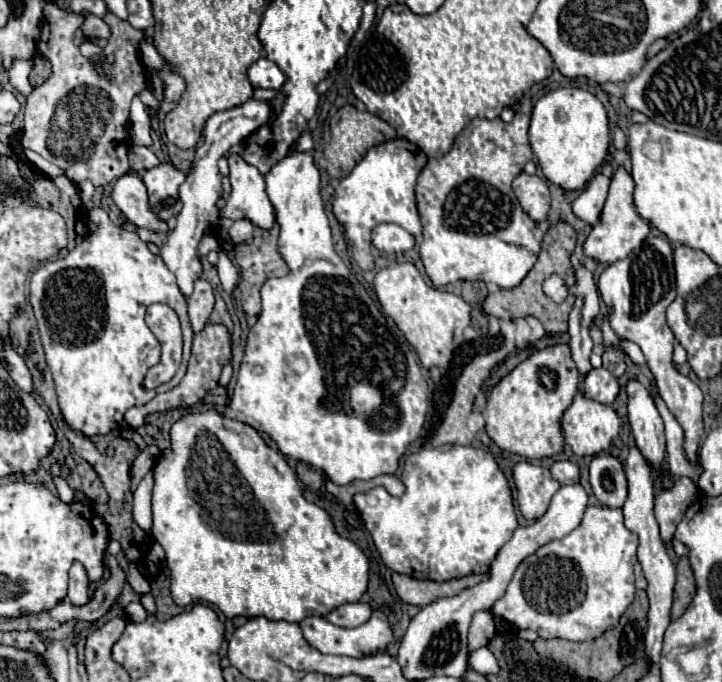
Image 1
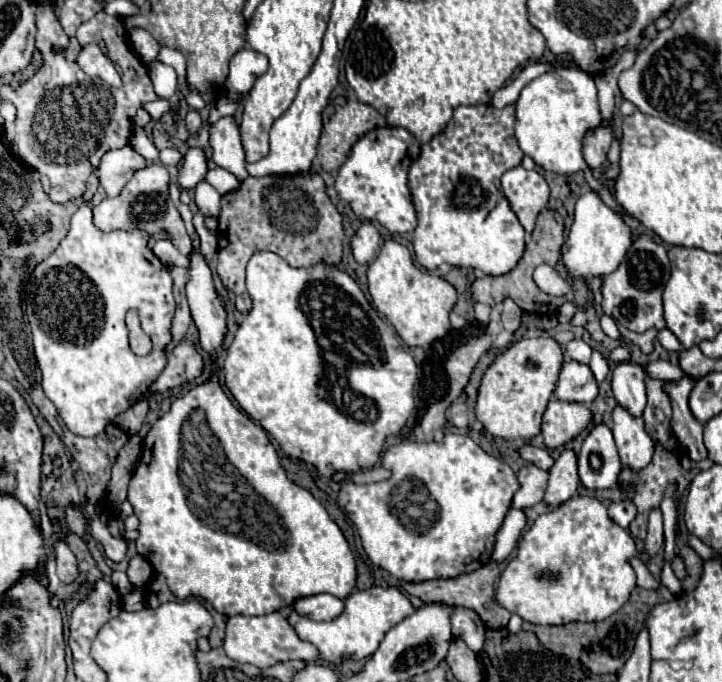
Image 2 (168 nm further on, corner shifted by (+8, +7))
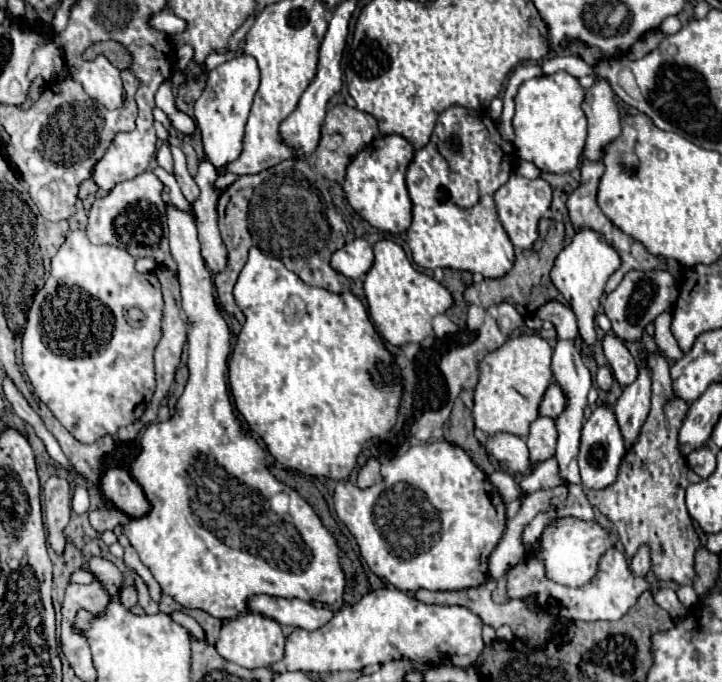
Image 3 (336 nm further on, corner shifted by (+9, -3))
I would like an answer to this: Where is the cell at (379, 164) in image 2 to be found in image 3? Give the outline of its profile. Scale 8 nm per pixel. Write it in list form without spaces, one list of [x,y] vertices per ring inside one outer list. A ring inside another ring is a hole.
[[[390,134],[390,136],[378,136],[376,140],[372,140],[350,162],[342,188],[346,192],[350,206],[370,226],[374,226],[382,232],[390,232],[390,234],[402,234],[410,228],[412,202],[410,202],[408,190],[406,190],[404,176],[406,176],[406,168],[412,158],[414,158],[412,144],[398,134]]]

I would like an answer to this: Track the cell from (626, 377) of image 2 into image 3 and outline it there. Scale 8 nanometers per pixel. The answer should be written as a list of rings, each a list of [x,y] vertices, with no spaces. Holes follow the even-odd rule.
[[[604,336],[602,344],[604,344],[604,354],[610,362],[610,368],[614,372],[614,378],[618,380],[618,384],[622,388],[630,386],[638,378],[638,366],[634,362],[632,354],[624,346],[624,342],[616,336]]]

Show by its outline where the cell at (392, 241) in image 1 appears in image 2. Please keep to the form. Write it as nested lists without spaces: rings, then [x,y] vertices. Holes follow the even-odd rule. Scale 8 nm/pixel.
[[[369,222],[361,224],[359,230],[355,232],[355,236],[351,238],[353,258],[359,264],[367,264],[377,256],[379,248],[381,248],[381,238],[379,238],[377,228],[373,224],[369,224]]]

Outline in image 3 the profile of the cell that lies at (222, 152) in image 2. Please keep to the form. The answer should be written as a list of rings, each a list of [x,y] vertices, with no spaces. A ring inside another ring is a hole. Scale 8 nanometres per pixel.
[[[242,54],[240,58],[228,60],[218,68],[208,72],[206,88],[202,96],[194,102],[194,114],[198,128],[202,132],[202,148],[206,158],[214,164],[218,174],[226,174],[226,164],[234,162],[242,152],[244,124],[252,106],[252,98],[260,84],[258,64],[252,56]]]

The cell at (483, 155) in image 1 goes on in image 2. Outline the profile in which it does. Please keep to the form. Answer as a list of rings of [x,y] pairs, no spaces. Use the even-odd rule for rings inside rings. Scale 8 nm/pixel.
[[[491,104],[459,106],[453,110],[453,118],[445,126],[445,132],[433,136],[431,142],[421,146],[419,158],[409,168],[409,188],[417,210],[413,248],[419,264],[425,266],[427,270],[435,270],[443,262],[447,262],[451,266],[479,268],[485,274],[501,276],[507,274],[511,268],[515,268],[515,264],[521,260],[525,250],[525,230],[523,226],[519,226],[519,220],[509,216],[499,222],[491,222],[491,224],[485,222],[485,216],[495,208],[495,204],[501,198],[497,180],[503,176],[503,172],[519,166],[523,158],[513,128],[515,128],[515,106],[505,106],[503,110],[497,110]]]

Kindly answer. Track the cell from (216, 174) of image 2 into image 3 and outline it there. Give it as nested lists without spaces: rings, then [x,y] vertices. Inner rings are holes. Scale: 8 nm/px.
[[[170,146],[170,150],[172,150],[172,156],[174,156],[174,176],[176,176],[176,180],[178,180],[180,188],[182,188],[182,194],[192,204],[196,200],[196,196],[199,196],[199,187],[189,171],[186,170],[184,152],[178,146]]]

